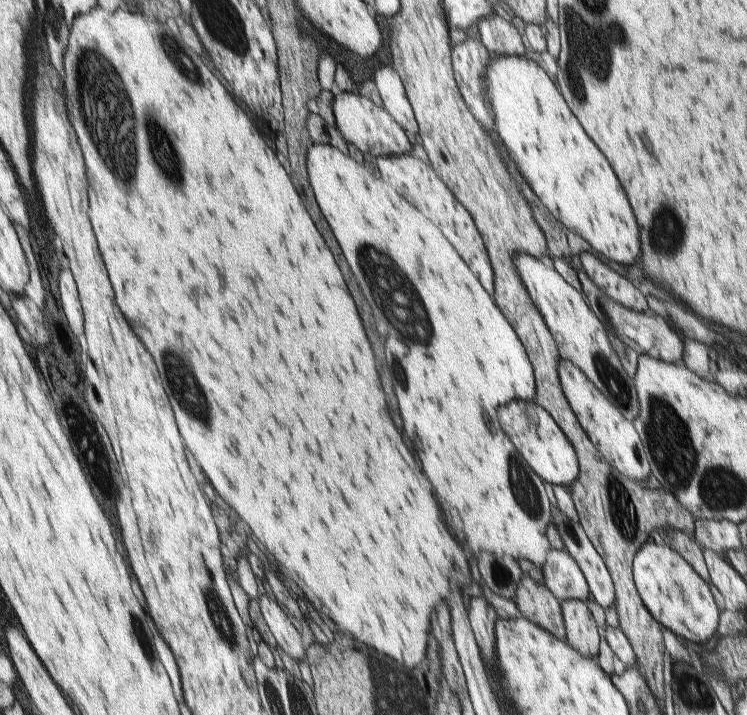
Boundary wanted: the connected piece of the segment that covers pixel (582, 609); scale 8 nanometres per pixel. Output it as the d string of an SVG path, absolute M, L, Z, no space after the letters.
M580 600L561 602L565 624L565 641L582 656L599 654L600 634L590 605Z

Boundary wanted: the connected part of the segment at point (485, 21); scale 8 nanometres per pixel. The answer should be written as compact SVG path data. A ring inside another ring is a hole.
M490 13L477 22L479 36L484 48L493 55L524 57L522 35L512 23L496 13Z

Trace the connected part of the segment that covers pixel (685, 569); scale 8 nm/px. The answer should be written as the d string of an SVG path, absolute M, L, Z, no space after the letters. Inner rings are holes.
M652 540L636 552L632 570L640 600L654 620L664 624L664 628L674 632L687 645L688 640L692 640L691 647L707 647L706 640L714 636L718 626L718 606L710 586L700 578L700 574L696 574L694 568L667 543L657 544Z

